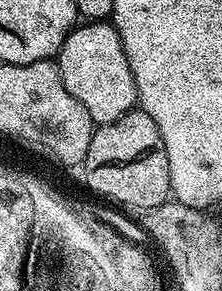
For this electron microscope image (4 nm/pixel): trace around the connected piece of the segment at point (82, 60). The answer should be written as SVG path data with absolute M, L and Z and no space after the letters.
M85 22L74 27L57 53L55 63L67 94L91 114L94 125L110 124L125 112L134 111L137 87L133 84L125 47L112 23Z

